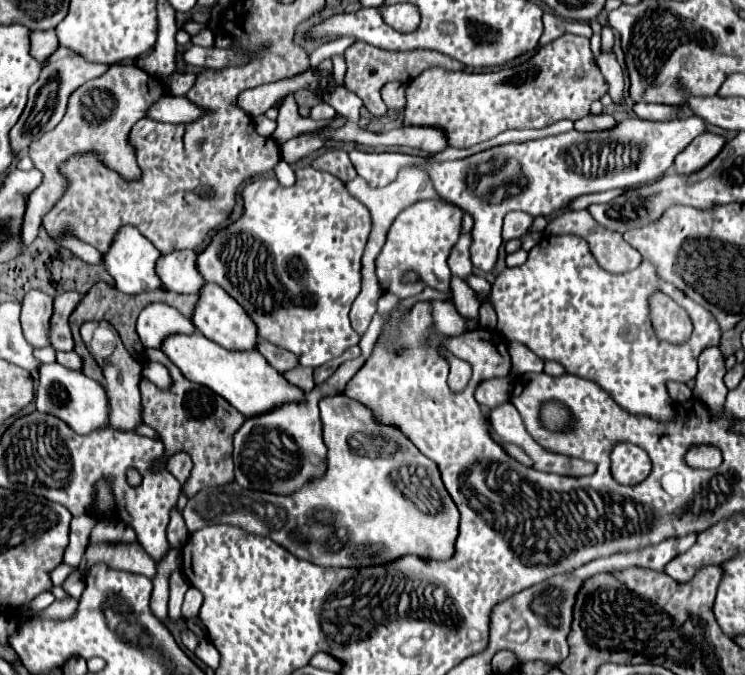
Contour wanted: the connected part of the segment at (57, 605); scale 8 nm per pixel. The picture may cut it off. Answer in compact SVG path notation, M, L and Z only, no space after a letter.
M72 597L55 600L47 609L33 613L33 617L45 617L45 619L69 619L75 615L78 601Z

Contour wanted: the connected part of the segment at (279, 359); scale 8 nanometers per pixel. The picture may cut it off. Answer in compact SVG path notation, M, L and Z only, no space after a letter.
M259 341L257 343L257 351L269 361L269 365L273 365L275 369L279 369L279 373L293 369L297 365L297 357L293 357L293 353L289 353L287 349L281 349L269 341Z

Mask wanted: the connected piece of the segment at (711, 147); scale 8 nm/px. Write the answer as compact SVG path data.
M701 133L701 137L695 137L695 141L691 141L683 149L683 153L677 155L675 171L679 175L687 175L705 167L723 149L723 145L725 145L725 139L721 135Z

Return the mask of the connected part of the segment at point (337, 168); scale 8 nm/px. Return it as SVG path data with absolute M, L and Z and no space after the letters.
M333 149L333 151L327 151L323 155L319 155L313 163L311 163L315 169L321 169L321 171L327 171L327 173L335 173L337 179L341 179L343 183L345 181L351 181L357 173L349 161L349 155L341 149Z

